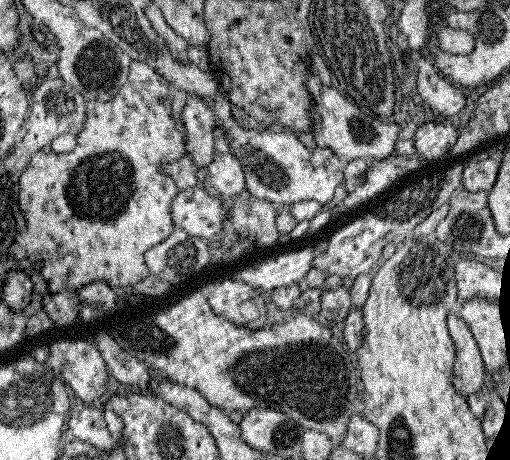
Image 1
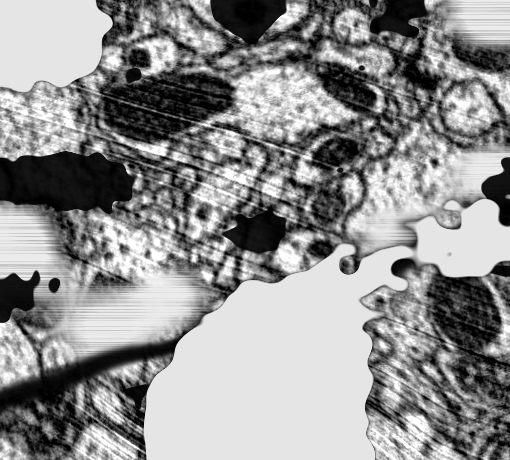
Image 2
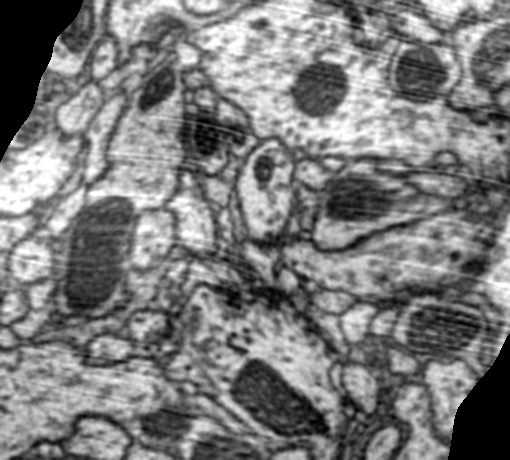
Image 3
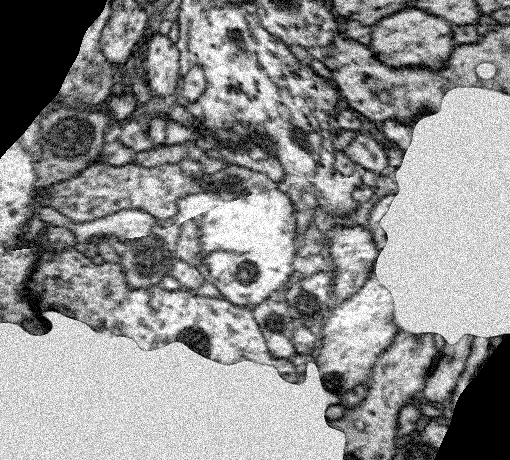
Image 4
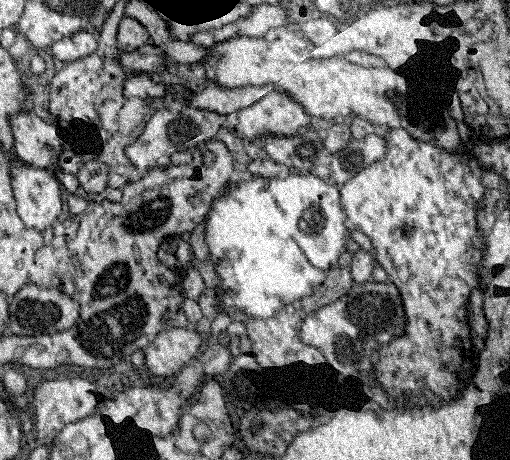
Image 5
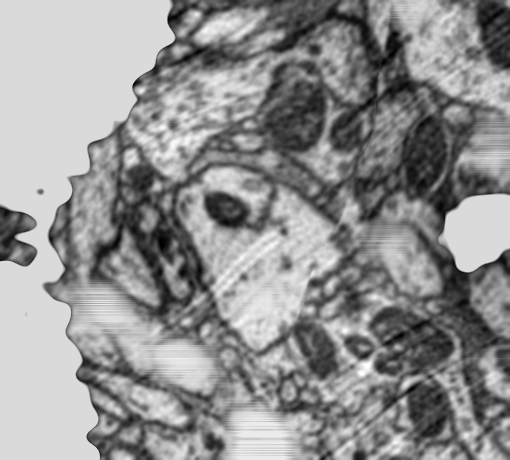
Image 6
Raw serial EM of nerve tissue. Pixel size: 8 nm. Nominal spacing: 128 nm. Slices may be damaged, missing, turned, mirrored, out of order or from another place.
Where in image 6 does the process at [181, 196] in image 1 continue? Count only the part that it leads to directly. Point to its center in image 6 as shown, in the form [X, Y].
[266, 254]

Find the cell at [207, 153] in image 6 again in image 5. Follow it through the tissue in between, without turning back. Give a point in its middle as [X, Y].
[337, 284]

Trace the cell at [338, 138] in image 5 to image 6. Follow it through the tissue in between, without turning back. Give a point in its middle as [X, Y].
[144, 217]

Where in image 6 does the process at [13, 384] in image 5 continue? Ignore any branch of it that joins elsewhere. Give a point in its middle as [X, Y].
[491, 410]

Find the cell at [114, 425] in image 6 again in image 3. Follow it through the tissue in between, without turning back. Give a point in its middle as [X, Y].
[31, 262]

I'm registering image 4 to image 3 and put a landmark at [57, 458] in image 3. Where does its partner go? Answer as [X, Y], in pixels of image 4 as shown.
[457, 22]

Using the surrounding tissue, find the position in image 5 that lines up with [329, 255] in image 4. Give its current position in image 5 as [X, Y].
[262, 154]

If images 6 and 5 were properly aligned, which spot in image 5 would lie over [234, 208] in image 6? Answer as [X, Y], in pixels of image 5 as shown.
[302, 235]

